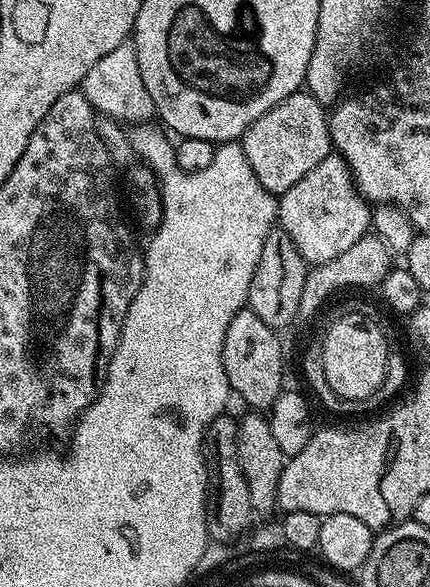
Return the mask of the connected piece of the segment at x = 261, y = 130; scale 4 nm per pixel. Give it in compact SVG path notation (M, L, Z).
M305 89L267 109L267 113L259 117L259 121L246 129L239 142L259 185L278 197L287 193L287 189L299 185L299 180L306 173L311 173L311 169L315 169L319 161L328 157L333 146L326 108Z

